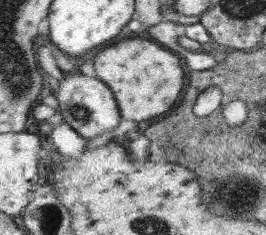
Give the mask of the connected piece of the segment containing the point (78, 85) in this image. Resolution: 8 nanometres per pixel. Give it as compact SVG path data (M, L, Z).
M64 67L60 68L63 75L60 79L60 89L56 91L55 96L58 100L58 111L65 117L66 123L69 123L87 140L96 139L100 135L103 138L111 137L109 133L118 129L123 118L114 91L98 77L86 76L85 73L68 73L66 75Z

